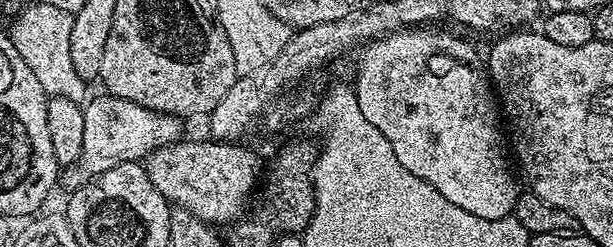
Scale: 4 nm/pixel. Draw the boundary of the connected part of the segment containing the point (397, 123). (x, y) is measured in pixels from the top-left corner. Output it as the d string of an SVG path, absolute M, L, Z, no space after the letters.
M425 29L390 31L388 35L374 38L364 48L366 51L361 55L361 64L357 67L357 83L355 82L359 109L363 113L363 117L367 117L367 121L371 121L371 125L375 125L375 129L379 129L379 133L383 133L383 137L387 137L391 149L395 149L395 157L399 157L399 163L409 173L415 173L415 177L419 177L423 181L427 181L435 189L439 189L439 193L443 193L443 197L447 197L447 201L451 201L453 205L459 205L461 209L467 209L467 213L475 213L475 217L508 219L512 216L513 206L517 204L519 194L517 179L519 183L519 175L511 162L510 156L507 154L506 144L505 147L501 144L501 131L497 128L497 119L499 123L499 100L489 78L486 60L483 58L482 52L480 55L467 40L460 39L457 35L448 35L445 31L421 30Z

